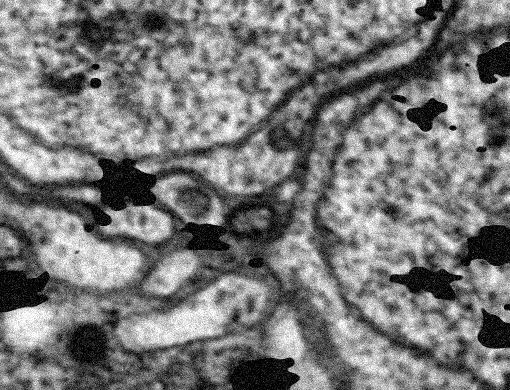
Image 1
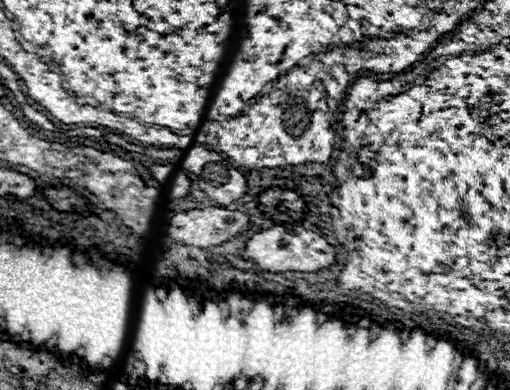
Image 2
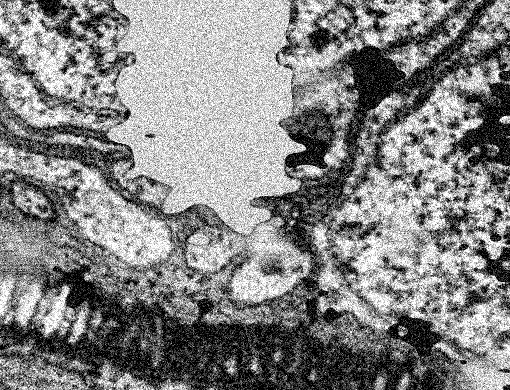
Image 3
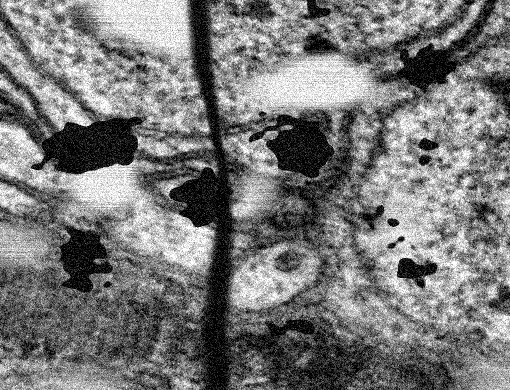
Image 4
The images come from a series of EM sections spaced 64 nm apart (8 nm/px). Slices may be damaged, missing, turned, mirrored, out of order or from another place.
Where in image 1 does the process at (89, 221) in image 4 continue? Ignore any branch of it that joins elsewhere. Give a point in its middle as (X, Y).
(0, 243)

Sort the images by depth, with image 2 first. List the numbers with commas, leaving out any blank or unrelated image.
2, 3, 4, 1

